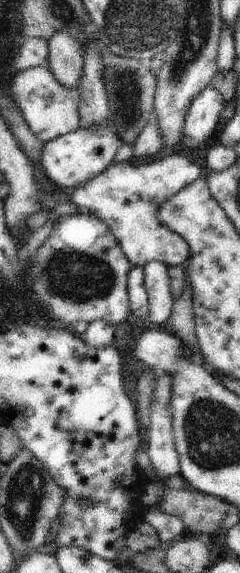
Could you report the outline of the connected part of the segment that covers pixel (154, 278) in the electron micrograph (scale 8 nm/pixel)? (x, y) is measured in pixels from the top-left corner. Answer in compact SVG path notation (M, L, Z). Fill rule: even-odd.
M155 260L150 261L144 267L144 284L148 291L148 317L153 323L165 327L175 300L170 292L168 266Z

